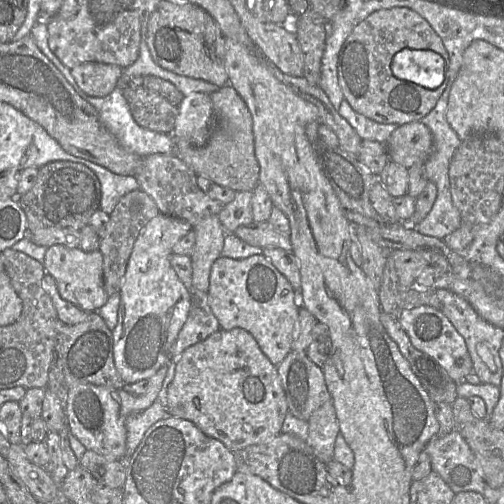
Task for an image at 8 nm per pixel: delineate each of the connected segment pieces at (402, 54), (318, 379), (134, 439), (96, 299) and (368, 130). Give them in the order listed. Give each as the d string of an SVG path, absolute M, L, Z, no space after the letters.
M404 48L391 61L393 75L424 88L433 90L446 79L446 65L443 57L432 50Z
M291 350L276 367L285 393L289 413L296 418L309 420L313 412L330 400L322 368L311 362L306 353Z
M156 400L146 410L128 416L125 422L127 430L125 457L129 458L134 453L143 436L153 424L169 416L172 415L169 414L159 400Z
M64 245L47 247L43 261L45 272L53 277L59 295L85 312L98 310L108 300L103 282L103 256L98 250L84 252L79 247L68 248Z
M344 99L337 110L348 121L362 140L376 141L386 144L397 124L381 124L355 112Z

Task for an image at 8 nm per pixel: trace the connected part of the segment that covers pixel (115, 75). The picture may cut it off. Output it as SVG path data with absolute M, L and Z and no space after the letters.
M88 62L70 69L79 88L88 96L102 98L119 84L123 69L111 64Z

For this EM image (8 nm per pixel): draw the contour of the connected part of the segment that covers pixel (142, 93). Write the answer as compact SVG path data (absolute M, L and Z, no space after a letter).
M144 86L124 87L122 94L137 125L167 135L172 133L178 106Z

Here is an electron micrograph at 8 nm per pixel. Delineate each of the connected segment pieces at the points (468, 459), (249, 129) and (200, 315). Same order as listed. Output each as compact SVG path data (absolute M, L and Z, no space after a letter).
M457 430L430 441L426 451L432 471L457 494L474 491L483 495L486 482L481 466L469 445Z
M224 85L211 93L216 124L207 143L197 148L186 140L174 142L174 153L197 176L204 176L216 184L235 192L252 191L259 180L259 164L254 152L253 122L251 114L237 91Z
M189 289L189 292L191 295L189 314L175 342L170 360L220 330L218 320L209 306L207 292L197 289Z

